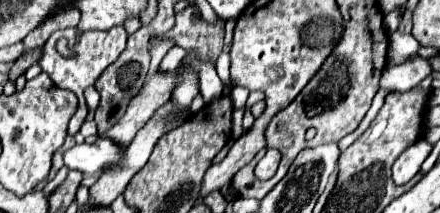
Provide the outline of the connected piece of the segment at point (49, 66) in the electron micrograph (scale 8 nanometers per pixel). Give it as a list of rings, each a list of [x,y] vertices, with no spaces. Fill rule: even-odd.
[[[76,27],[74,29],[64,29],[64,31],[56,31],[44,45],[44,55],[40,59],[40,67],[44,73],[50,75],[50,79],[54,81],[56,87],[60,89],[66,89],[66,91],[72,91],[76,97],[78,97],[78,111],[74,113],[74,117],[70,119],[68,123],[68,135],[76,135],[84,123],[84,117],[88,113],[88,107],[86,107],[86,101],[84,101],[84,89],[94,85],[94,81],[98,79],[98,75],[110,65],[114,63],[114,59],[118,59],[118,55],[124,51],[126,47],[126,39],[128,39],[128,33],[124,31],[124,27],[112,27],[108,31],[86,31],[82,33],[82,37],[76,41]],[[60,37],[66,37],[70,41],[70,47],[76,51],[76,57],[72,59],[64,59],[58,51],[56,51],[56,41]]]

